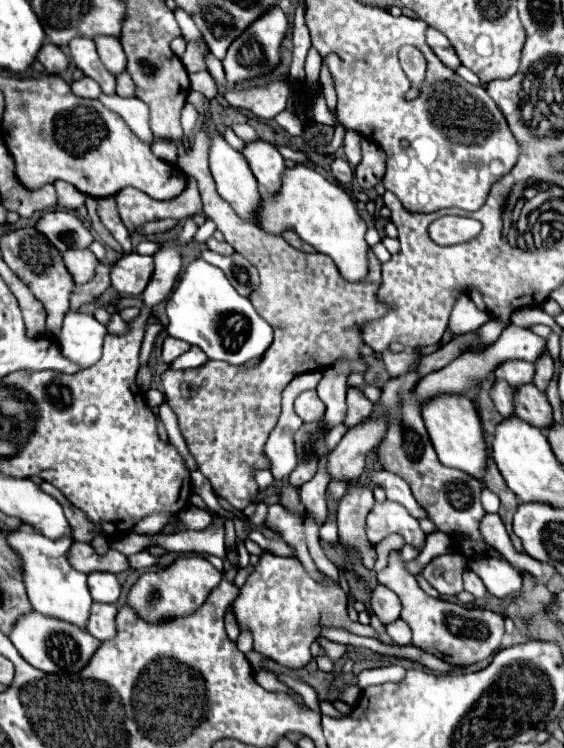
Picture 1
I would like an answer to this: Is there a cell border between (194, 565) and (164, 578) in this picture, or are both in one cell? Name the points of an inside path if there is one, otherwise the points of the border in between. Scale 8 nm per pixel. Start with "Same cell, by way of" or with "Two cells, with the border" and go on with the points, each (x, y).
Same cell, by way of (180, 580)

